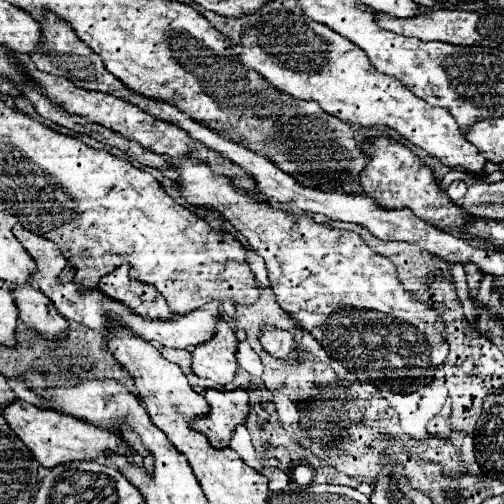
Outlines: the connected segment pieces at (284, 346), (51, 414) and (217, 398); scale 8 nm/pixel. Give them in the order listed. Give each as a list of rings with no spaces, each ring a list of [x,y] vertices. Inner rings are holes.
[[[261,327],[261,331],[263,331],[261,345],[267,353],[271,353],[273,357],[279,357],[279,359],[285,359],[293,353],[295,339],[289,331],[283,331],[277,327]]]
[[[21,399],[11,401],[1,411],[9,427],[21,437],[21,441],[27,445],[27,449],[33,453],[33,457],[43,467],[53,467],[65,461],[75,459],[97,459],[103,457],[105,451],[117,451],[117,453],[131,453],[129,447],[121,441],[119,435],[109,433],[105,429],[97,429],[95,425],[89,425],[81,419],[75,419],[71,415],[63,415],[51,409],[37,409],[31,403],[25,403]]]
[[[205,389],[203,397],[209,403],[209,413],[197,417],[193,421],[193,427],[203,433],[213,447],[227,447],[233,429],[239,423],[245,423],[249,411],[249,397],[245,389]]]

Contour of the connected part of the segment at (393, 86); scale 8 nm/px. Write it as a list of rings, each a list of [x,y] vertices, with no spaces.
[[[275,11],[261,15],[259,25],[251,25],[241,33],[239,61],[245,69],[263,75],[275,89],[295,99],[317,101],[325,113],[345,123],[359,123],[363,127],[387,125],[395,129],[409,143],[419,145],[449,167],[463,165],[471,173],[481,173],[487,163],[485,157],[469,145],[447,109],[433,107],[419,99],[395,77],[379,73],[355,43],[299,13]]]

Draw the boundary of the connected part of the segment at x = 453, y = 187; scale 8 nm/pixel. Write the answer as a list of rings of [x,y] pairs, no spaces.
[[[453,181],[453,183],[447,187],[447,195],[449,195],[453,201],[459,201],[465,193],[467,193],[467,183],[465,183],[465,181]]]

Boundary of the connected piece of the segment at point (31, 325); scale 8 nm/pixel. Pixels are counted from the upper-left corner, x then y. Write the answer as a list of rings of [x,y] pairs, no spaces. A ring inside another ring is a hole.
[[[31,285],[15,287],[11,289],[11,293],[15,297],[19,317],[23,319],[27,329],[35,329],[49,339],[65,337],[65,329],[69,327],[69,323],[57,313],[53,301],[49,301],[45,293],[33,289]]]

